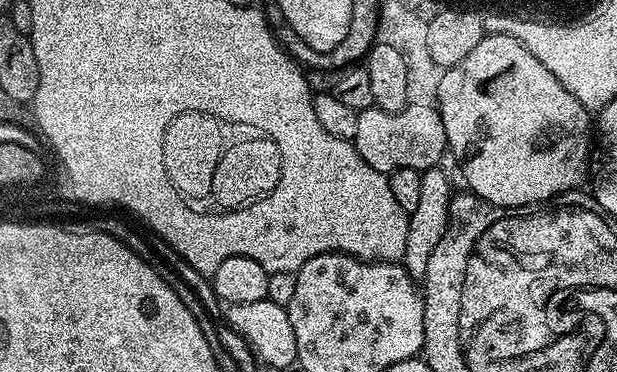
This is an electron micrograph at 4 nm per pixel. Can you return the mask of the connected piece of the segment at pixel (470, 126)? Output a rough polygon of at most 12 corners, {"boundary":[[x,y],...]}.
{"boundary":[[509,35],[437,108],[466,188],[506,209],[572,192],[592,114]]}

